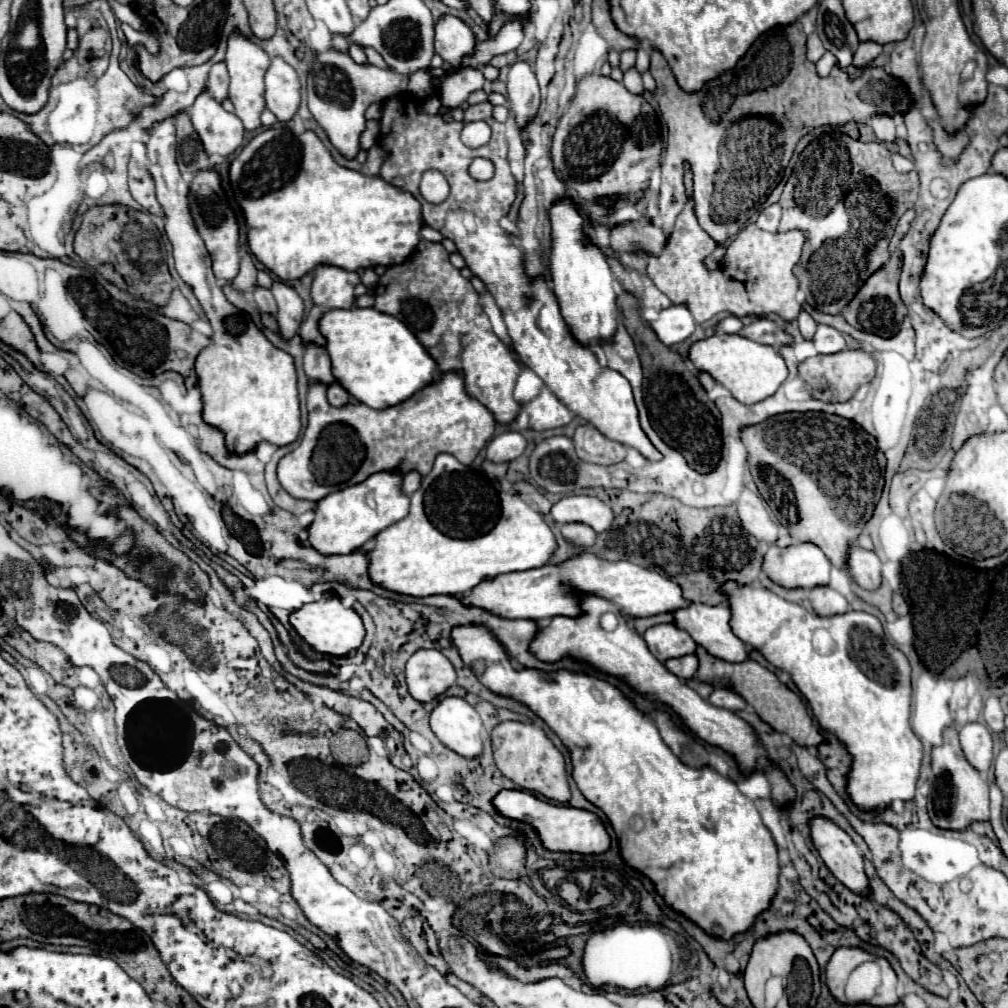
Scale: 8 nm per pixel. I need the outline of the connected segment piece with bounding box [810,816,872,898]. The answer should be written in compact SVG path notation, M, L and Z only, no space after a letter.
M822 816L810 822L810 830L814 846L818 848L828 870L852 892L872 898L870 882L864 872L864 858L854 840L834 822L822 820Z

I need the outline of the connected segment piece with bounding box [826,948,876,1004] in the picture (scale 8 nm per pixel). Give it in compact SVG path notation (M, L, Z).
M838 948L838 952L832 954L832 958L826 966L826 986L828 986L830 994L840 1004L846 1004L844 986L846 986L850 972L856 966L860 966L862 962L868 962L868 960L876 960L876 958L870 956L868 952L860 950L860 948Z

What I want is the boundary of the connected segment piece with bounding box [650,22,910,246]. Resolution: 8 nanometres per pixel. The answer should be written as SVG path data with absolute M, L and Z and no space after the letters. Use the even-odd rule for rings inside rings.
M796 22L792 26L776 26L770 32L762 34L748 54L738 62L732 72L722 74L716 80L704 84L700 92L688 94L678 84L664 56L654 50L650 74L656 80L656 100L660 104L662 118L668 126L668 146L662 160L662 186L660 186L660 218L662 230L666 238L672 234L672 226L676 216L682 212L682 206L688 200L688 192L684 186L684 170L686 164L692 172L692 200L694 214L702 230L720 246L734 236L740 228L748 224L748 220L760 212L768 194L782 180L782 170L788 166L788 160L794 154L798 140L810 134L814 128L832 124L842 126L848 122L868 124L876 114L906 114L910 110L910 92L900 78L890 76L880 66L870 66L862 70L862 74L854 80L848 80L846 72L838 66L832 68L828 78L820 78L814 70L814 64L806 60L806 34L802 24Z

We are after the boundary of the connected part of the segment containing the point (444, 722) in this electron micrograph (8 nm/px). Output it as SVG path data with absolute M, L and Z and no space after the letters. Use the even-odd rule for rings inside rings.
M444 698L430 714L430 728L438 740L464 758L482 754L482 720L464 698Z

